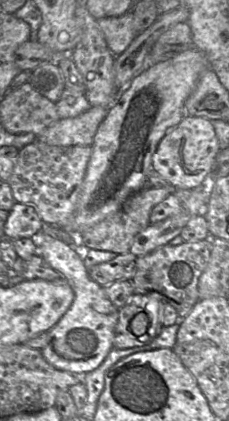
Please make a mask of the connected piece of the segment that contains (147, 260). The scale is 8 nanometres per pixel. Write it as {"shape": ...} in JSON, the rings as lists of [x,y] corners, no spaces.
{"shape":[[[209,237],[177,246],[166,244],[137,257],[136,272],[132,279],[134,292],[157,297],[175,307],[180,318],[185,317],[199,301],[198,282],[210,260],[211,249]]]}

